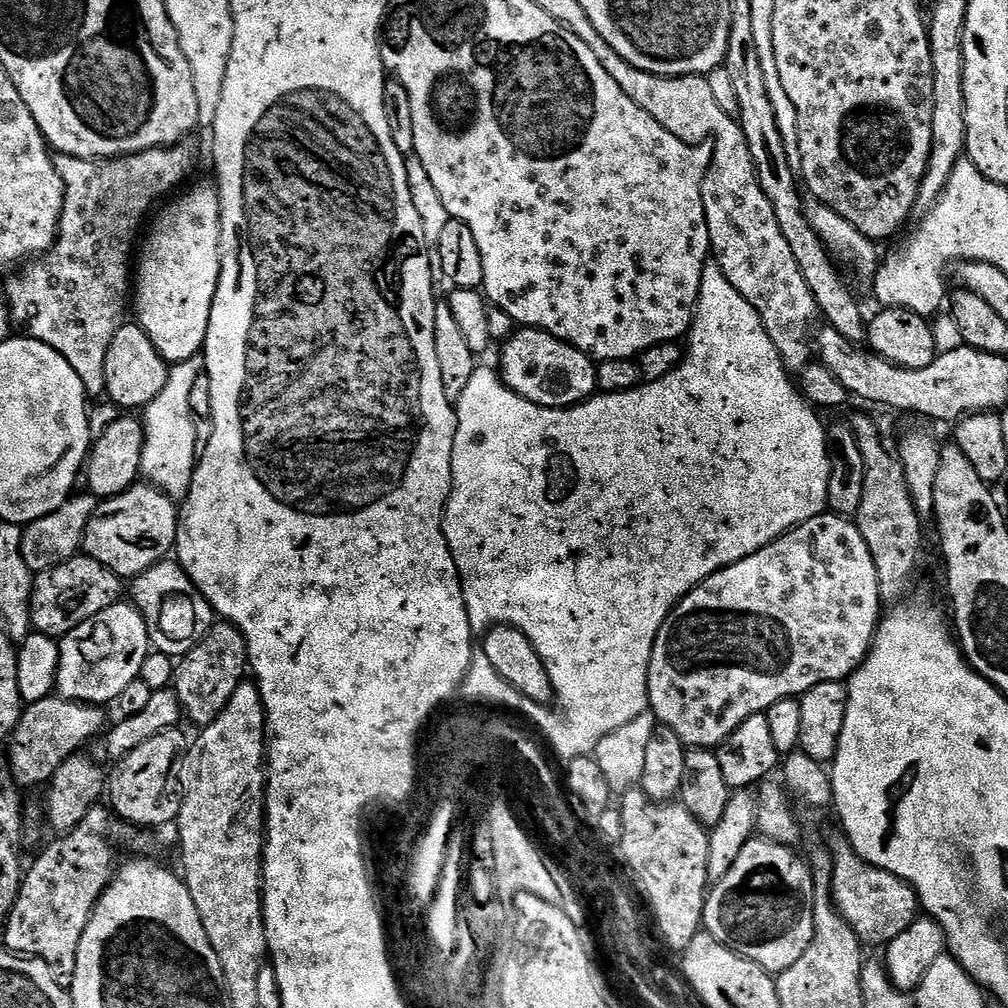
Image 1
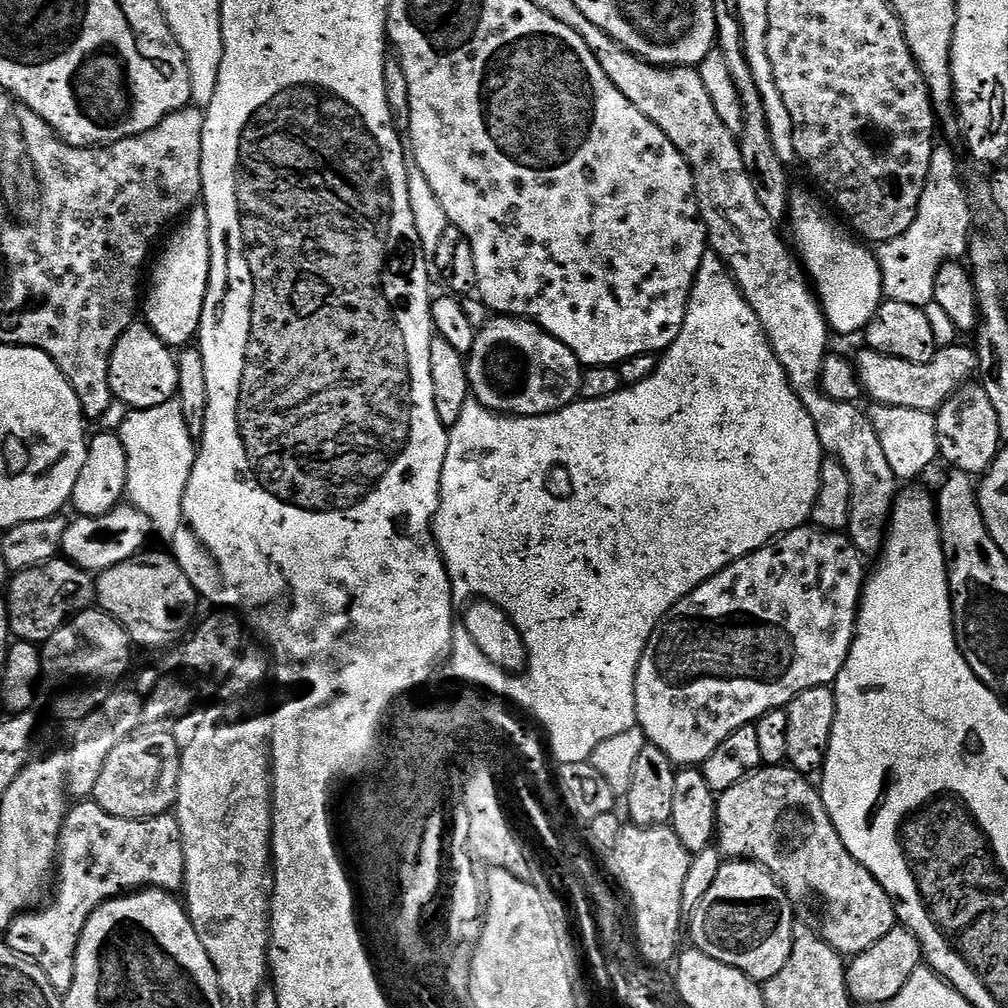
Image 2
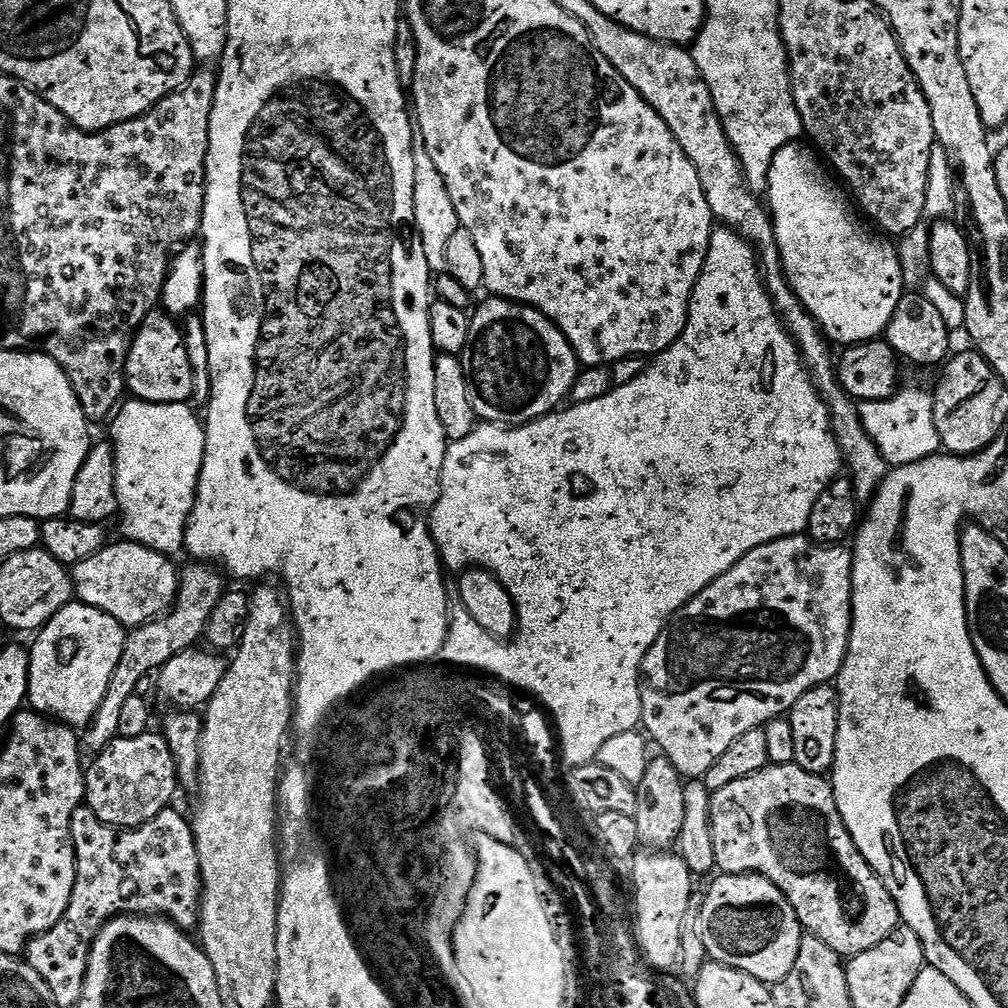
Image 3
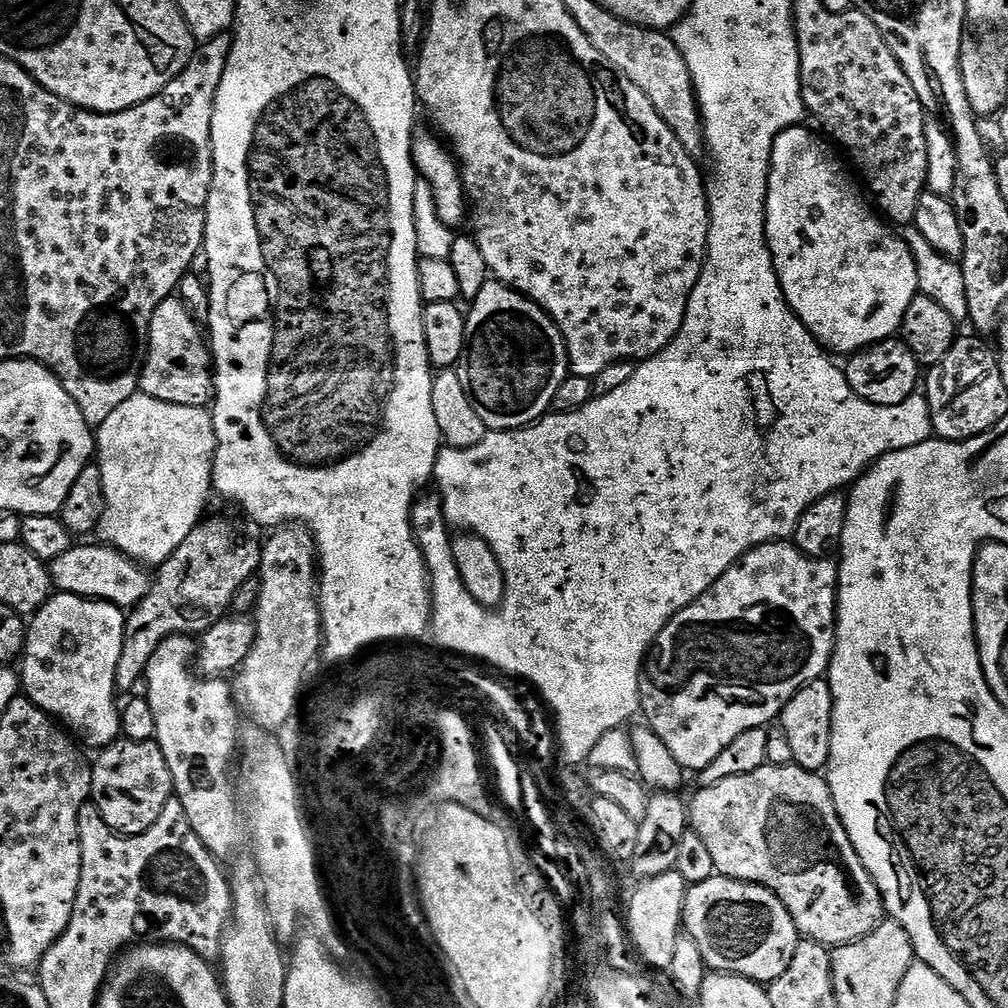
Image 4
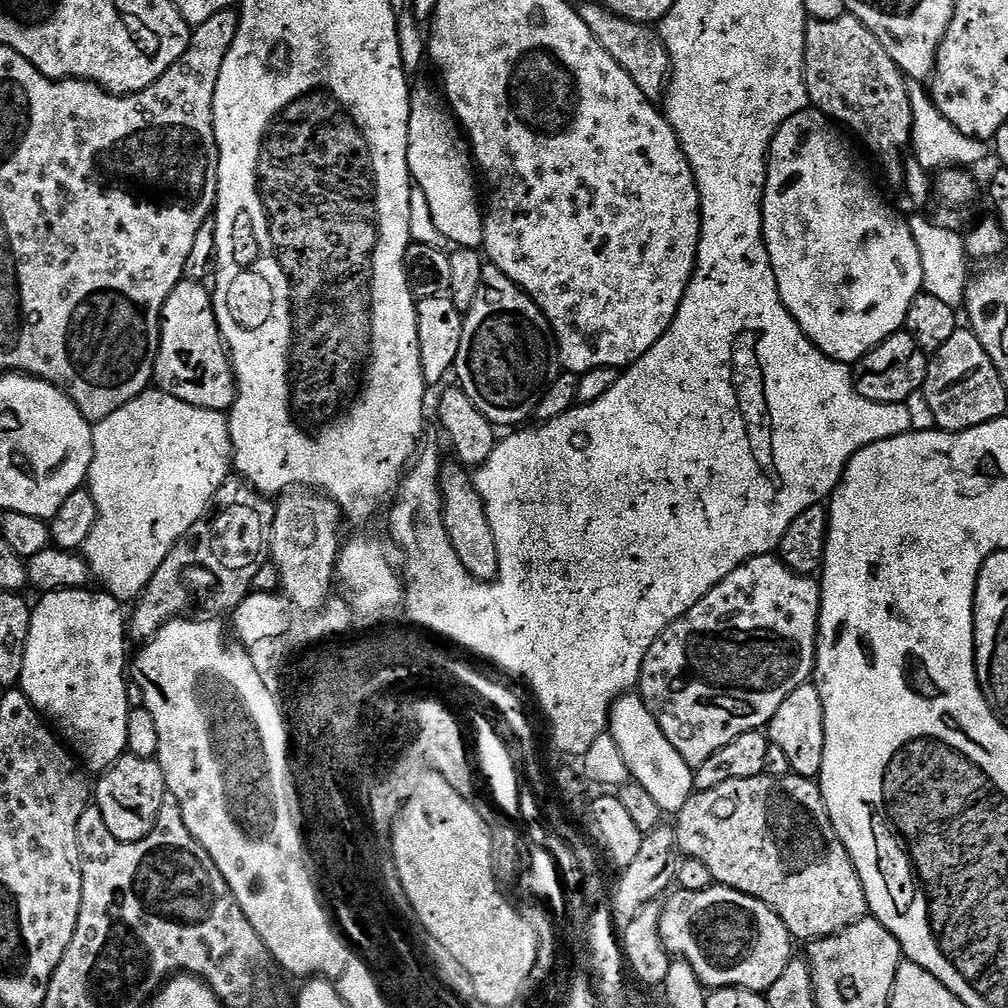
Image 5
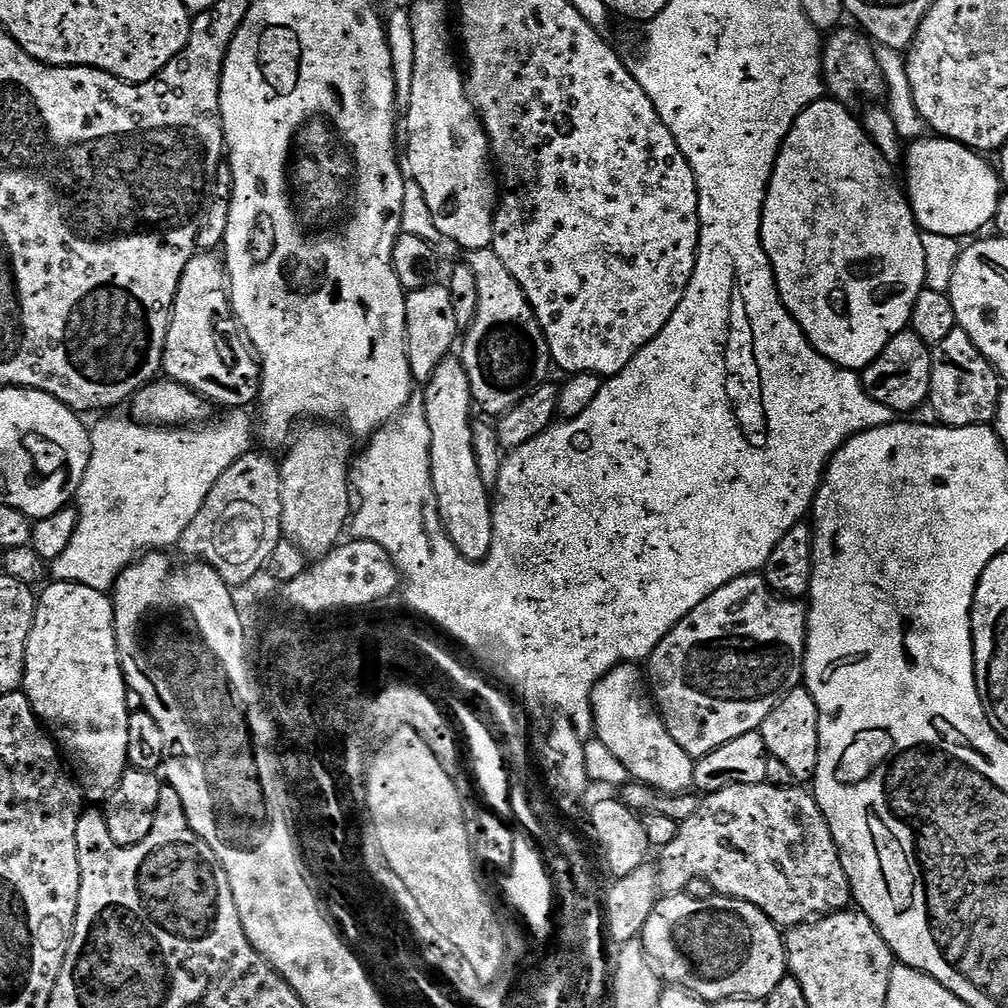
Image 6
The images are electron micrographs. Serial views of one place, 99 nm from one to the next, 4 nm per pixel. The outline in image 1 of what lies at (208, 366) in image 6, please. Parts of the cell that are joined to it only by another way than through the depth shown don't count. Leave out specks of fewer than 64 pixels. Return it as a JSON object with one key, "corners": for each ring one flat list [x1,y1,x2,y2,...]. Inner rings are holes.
{"corners":[[125,322,114,334,114,342,110,342,110,350,106,354,106,396,120,407,120,410,143,410,148,407,162,390,166,390,168,381,167,360,158,354,154,342,140,328,139,323]]}

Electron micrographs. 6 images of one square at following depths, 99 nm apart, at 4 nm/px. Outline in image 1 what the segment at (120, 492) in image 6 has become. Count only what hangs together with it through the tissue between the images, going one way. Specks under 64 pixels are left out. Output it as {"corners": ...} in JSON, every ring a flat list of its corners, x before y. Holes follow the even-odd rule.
{"corners":[[203,355,171,365,166,390,162,390,162,394,158,394,158,398,154,398,154,402,150,402,142,412,144,446,140,470,143,479,177,502,188,495,198,463,194,418,190,414,190,393,194,391,194,382,198,382,205,372]]}

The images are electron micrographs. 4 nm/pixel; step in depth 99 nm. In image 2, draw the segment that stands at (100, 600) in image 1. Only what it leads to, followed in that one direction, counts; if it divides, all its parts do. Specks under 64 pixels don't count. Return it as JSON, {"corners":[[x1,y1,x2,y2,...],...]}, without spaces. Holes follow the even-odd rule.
{"corners":[[63,558,30,566,15,573,11,580,12,585,6,589,8,609,12,615,10,626,13,637,22,640,47,642,73,616,89,611,96,604,96,582,93,573]]}

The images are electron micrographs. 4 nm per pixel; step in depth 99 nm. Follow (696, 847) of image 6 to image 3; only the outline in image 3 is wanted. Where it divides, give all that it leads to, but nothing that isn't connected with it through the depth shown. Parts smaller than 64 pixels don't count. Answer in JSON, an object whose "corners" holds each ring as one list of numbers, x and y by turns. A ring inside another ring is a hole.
{"corners":[[795,763,774,764,763,768,762,771,753,776,738,778,738,782,730,782,730,786,722,786,722,790,712,793,710,822,712,823,712,833,714,834,714,858,716,859,717,869,721,873,733,876,743,876,745,874,765,876,767,880,774,882,774,886,778,886,778,890,782,890,782,894,788,899,790,906,794,906,794,914,800,919,801,929,807,935,816,936,822,942,826,942,826,946,830,946,830,950,834,950,842,958,851,958,862,954,866,950,870,950,874,946,878,946,878,942,890,938,893,930,901,927,900,911,896,905,895,898,889,894,884,883,880,881,879,876,872,871,872,868,866,862,866,858,862,858,862,854,857,850,856,843,854,843,852,836,846,830,844,819,838,810,838,802,834,798,832,785,824,776,810,774]]}

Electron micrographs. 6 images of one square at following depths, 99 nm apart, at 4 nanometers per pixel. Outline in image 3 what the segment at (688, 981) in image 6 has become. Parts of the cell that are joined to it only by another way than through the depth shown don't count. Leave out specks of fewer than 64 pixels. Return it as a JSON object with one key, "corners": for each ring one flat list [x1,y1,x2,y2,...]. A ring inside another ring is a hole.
{"corners":[[720,874,712,882,703,893,700,920,700,934,707,959,734,970,742,970,766,985,775,986,779,980,786,978,786,974,790,974,790,970,794,970,794,962,798,958,802,929,800,919,794,914,794,906,790,906,782,890,778,890,778,886,774,886,774,882,770,882,765,876]]}

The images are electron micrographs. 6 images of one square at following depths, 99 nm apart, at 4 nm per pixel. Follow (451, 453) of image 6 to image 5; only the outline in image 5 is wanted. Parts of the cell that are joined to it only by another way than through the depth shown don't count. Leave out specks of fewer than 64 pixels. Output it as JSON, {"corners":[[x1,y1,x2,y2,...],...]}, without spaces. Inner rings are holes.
{"corners":[[445,463,440,477,440,488,444,497,446,534,454,546,454,554,458,554,462,566,466,566,466,570,475,580,495,581,500,575,498,546,494,542,494,530,490,530,490,522,484,513,482,498,476,494,473,477,459,463]]}

